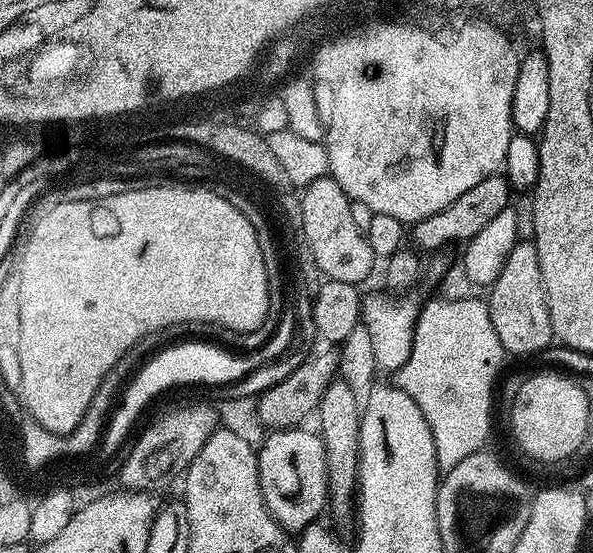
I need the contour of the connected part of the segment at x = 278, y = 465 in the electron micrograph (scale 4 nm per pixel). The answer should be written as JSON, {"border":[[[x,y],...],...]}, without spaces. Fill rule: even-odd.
{"border":[[[306,428],[275,430],[257,450],[259,484],[263,500],[279,525],[296,536],[307,524],[318,521],[329,502],[327,450],[320,433]]]}

